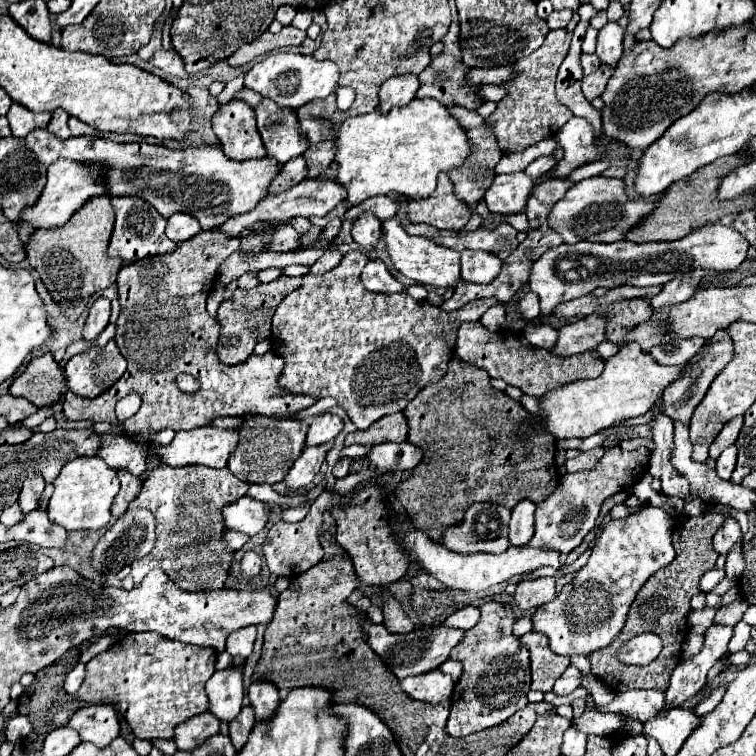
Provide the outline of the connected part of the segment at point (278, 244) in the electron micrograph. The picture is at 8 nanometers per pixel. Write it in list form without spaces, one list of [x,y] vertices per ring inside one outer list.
[[[282,224],[274,230],[274,244],[270,246],[270,250],[274,252],[292,252],[300,248],[300,234],[290,226],[290,224]]]

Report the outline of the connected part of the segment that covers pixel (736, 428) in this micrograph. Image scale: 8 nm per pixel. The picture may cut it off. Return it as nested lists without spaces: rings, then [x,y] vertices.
[[[742,416],[730,420],[730,424],[726,424],[720,432],[720,436],[714,440],[714,444],[710,446],[710,458],[718,458],[720,452],[728,446],[732,446],[740,434],[740,428],[742,428]]]

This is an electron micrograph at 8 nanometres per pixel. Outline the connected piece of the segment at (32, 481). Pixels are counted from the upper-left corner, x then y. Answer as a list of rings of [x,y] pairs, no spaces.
[[[38,472],[30,474],[24,480],[24,488],[22,488],[20,498],[18,498],[18,502],[22,504],[22,512],[32,512],[38,506],[38,500],[42,496],[44,486],[46,486],[46,482],[44,482],[42,474],[38,474]]]

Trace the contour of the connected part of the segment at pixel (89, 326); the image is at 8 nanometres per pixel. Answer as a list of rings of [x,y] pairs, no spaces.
[[[98,298],[86,316],[82,338],[96,340],[102,334],[102,330],[108,326],[108,320],[110,320],[110,300]]]

